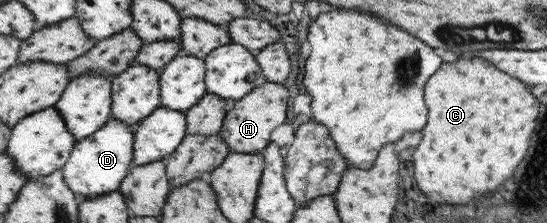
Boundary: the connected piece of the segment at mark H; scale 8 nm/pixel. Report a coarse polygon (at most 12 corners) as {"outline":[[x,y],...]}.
{"outline":[[254,88],[227,113],[233,154],[261,154],[287,120],[289,90]]}

